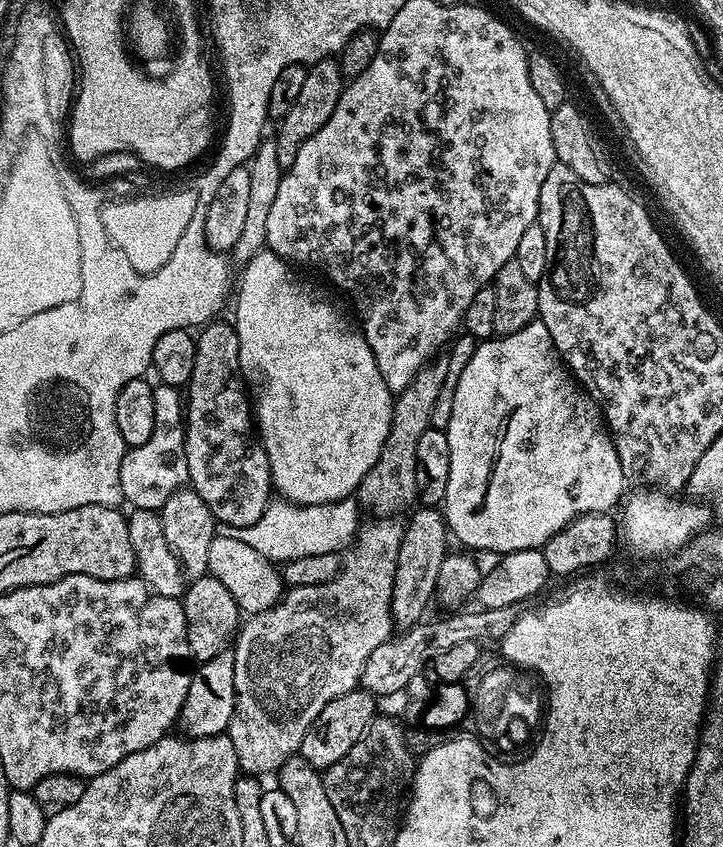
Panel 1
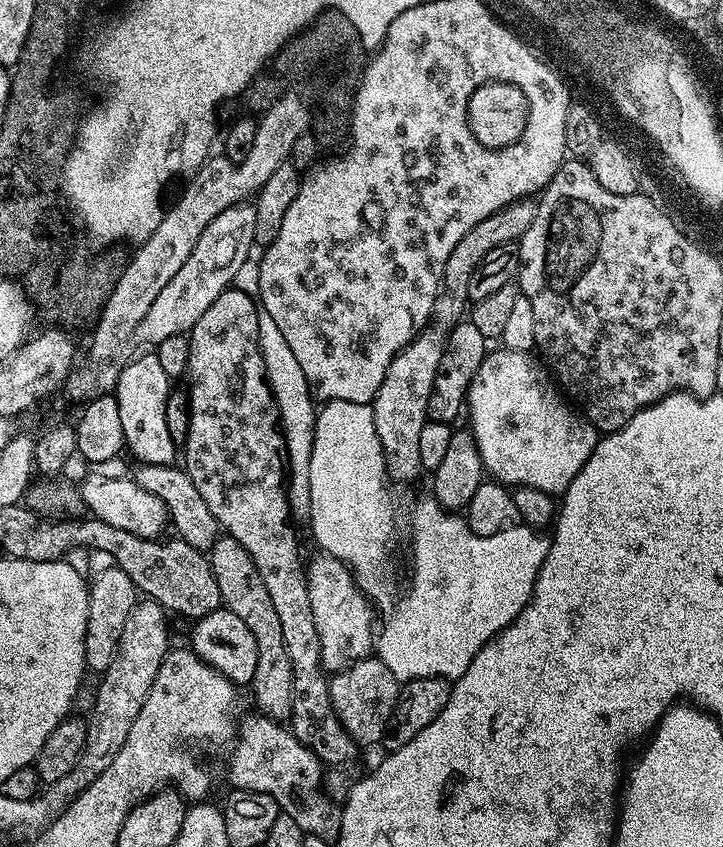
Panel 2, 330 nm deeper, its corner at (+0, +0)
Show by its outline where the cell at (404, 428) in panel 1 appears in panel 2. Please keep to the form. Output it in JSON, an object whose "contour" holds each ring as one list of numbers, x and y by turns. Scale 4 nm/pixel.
{"contour":[[532,198,514,201,510,206,490,214,490,218,482,218,482,222,478,222,478,226,468,231,462,237,462,242,458,242,454,250,450,250,450,258,446,258,446,270,440,279,440,289,434,298,432,307,432,320,437,325,450,330,465,319,470,308,468,291,470,290,470,277,474,275,474,270,478,270,482,258,486,258,490,250,503,244,519,241,520,237,526,234,526,230,530,230,530,222,534,222,536,217,536,205,537,201]]}

